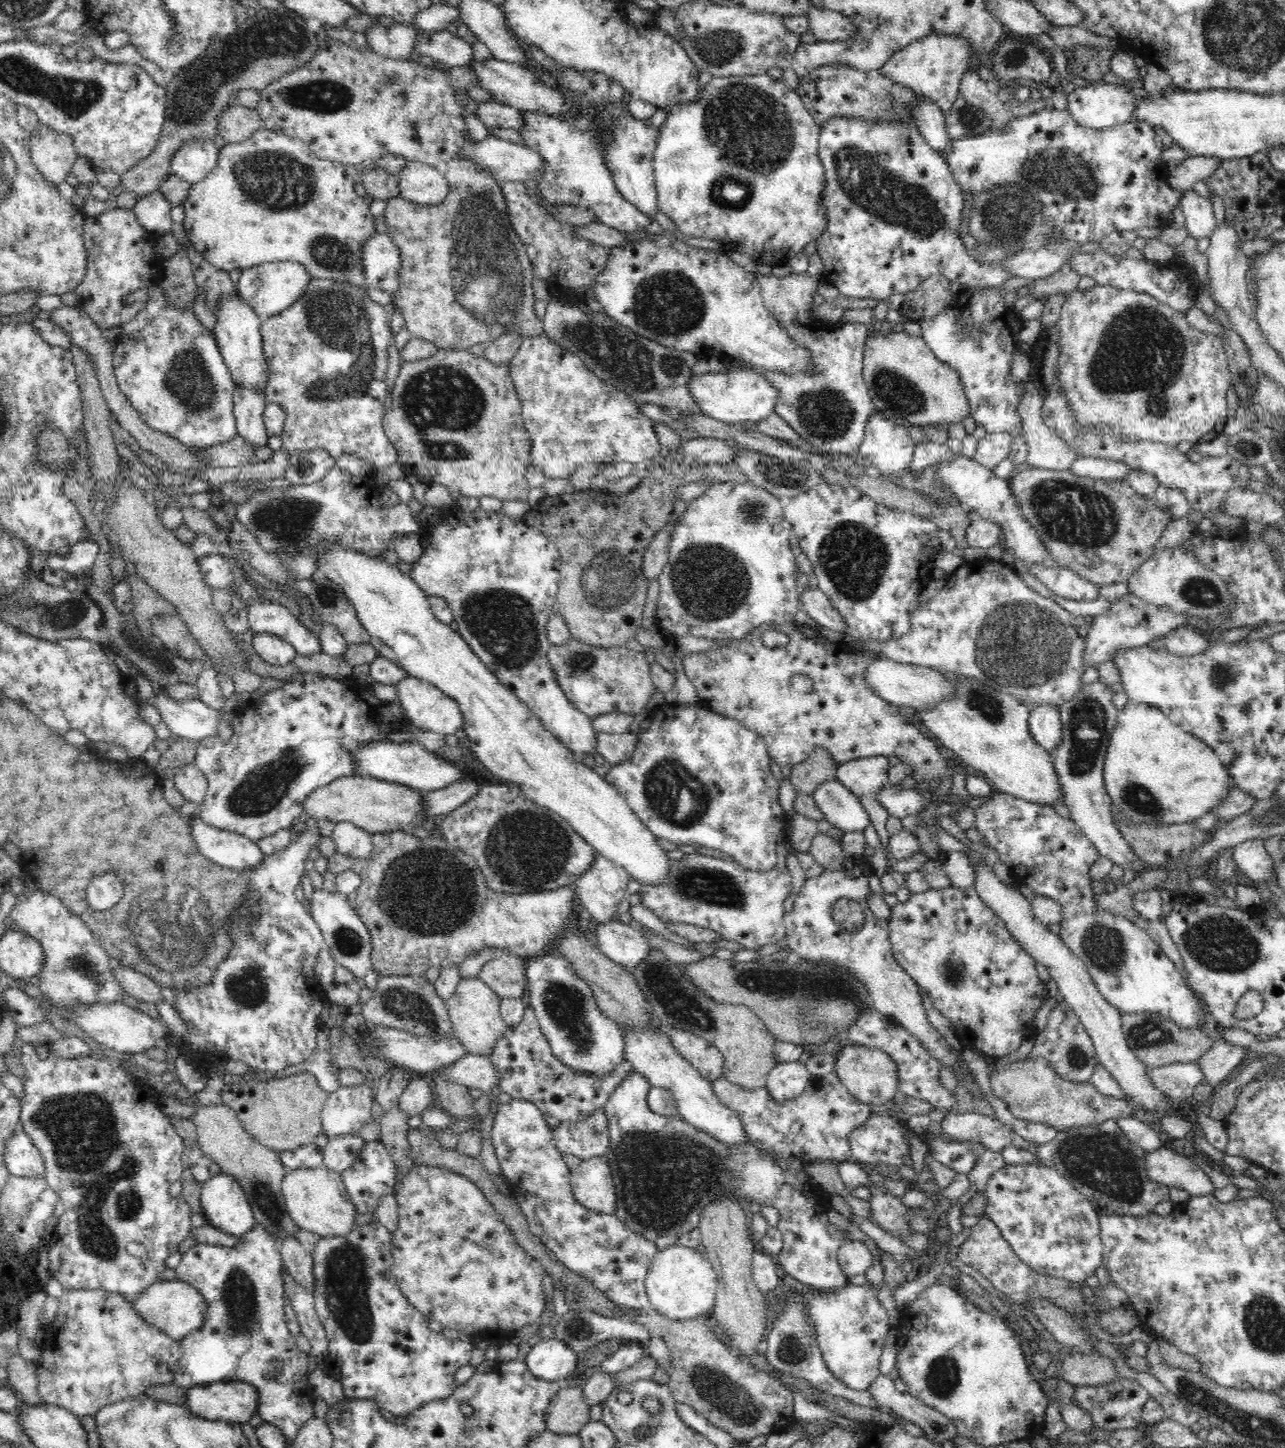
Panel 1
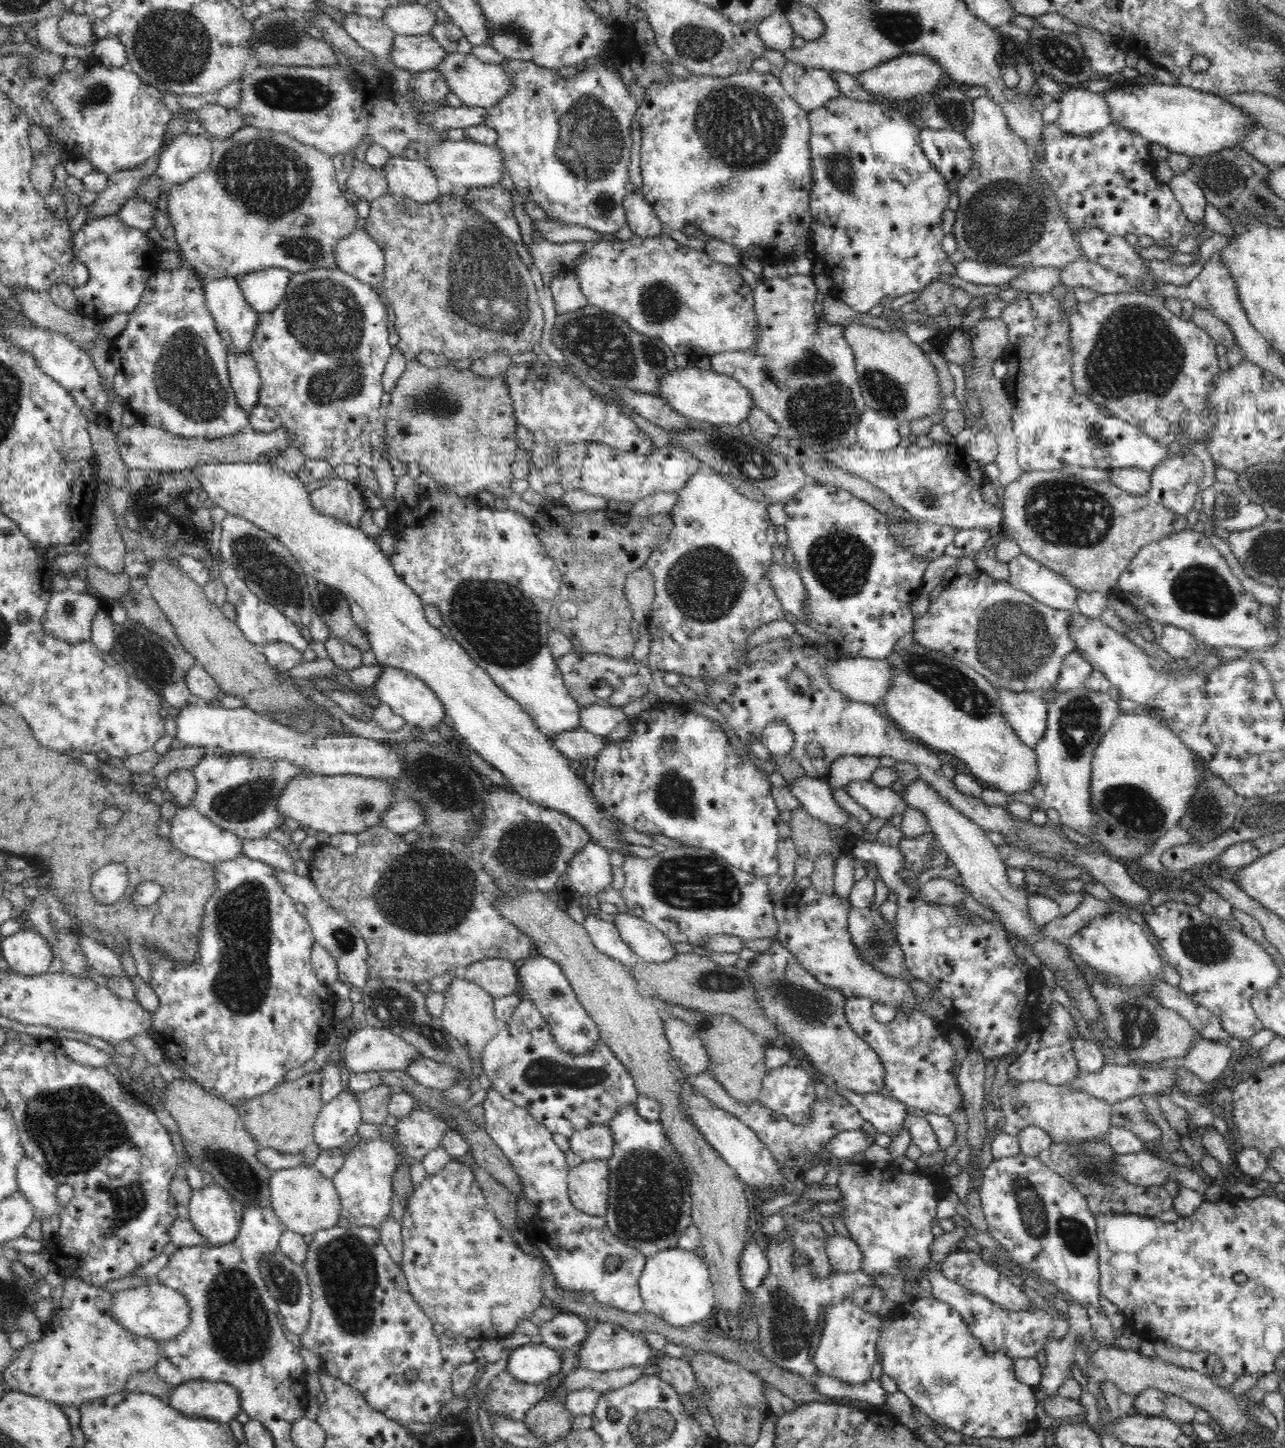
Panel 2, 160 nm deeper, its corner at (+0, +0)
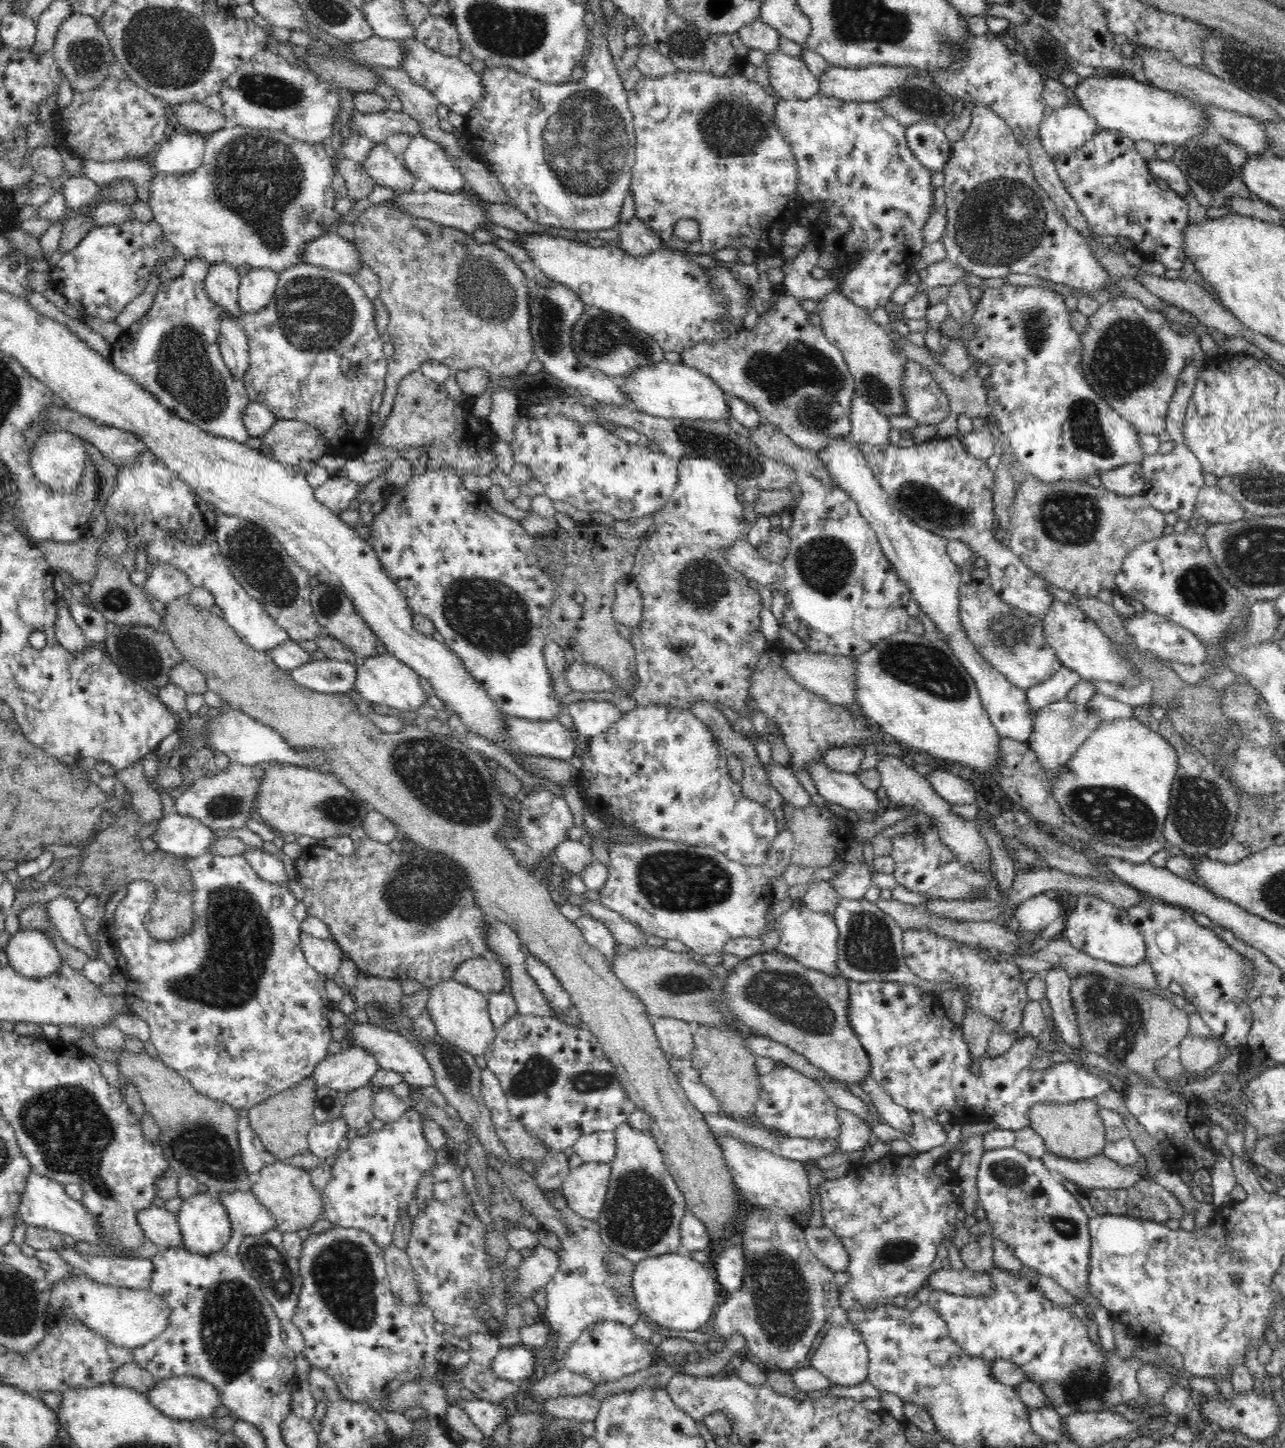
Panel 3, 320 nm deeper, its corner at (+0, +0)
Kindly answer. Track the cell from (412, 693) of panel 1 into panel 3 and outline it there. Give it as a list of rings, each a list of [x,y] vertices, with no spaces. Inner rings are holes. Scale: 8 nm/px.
[[[390,653],[361,658],[354,665],[355,683],[352,689],[361,696],[362,700],[403,711],[416,711],[420,706],[427,704],[428,694],[419,685],[418,673]]]

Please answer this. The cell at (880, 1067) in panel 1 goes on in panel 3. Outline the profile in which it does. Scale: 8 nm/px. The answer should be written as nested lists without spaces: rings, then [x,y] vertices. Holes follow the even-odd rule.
[[[775,950],[755,954],[738,963],[725,977],[724,1003],[740,1022],[762,1037],[770,1038],[809,1060],[812,1066],[842,1083],[861,1084],[870,1074],[869,1056],[850,1027],[848,1018],[849,987],[845,978],[830,977],[803,966],[787,954]]]

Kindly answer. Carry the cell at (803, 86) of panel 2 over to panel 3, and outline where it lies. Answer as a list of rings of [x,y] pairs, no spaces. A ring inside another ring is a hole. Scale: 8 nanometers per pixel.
[[[782,52],[765,55],[770,86],[782,99],[806,100],[819,94],[820,81],[808,69],[801,57]]]

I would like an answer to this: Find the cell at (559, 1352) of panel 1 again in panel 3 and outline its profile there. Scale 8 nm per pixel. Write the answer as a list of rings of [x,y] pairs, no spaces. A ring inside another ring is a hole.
[[[522,1344],[513,1347],[501,1347],[491,1364],[492,1372],[506,1380],[518,1382],[530,1378],[534,1364],[544,1362],[535,1358],[535,1354]]]

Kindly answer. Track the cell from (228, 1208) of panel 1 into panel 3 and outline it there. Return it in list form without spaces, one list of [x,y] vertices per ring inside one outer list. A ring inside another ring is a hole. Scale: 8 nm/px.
[[[196,1193],[183,1199],[177,1215],[184,1248],[192,1254],[217,1254],[229,1242],[232,1225],[226,1207],[212,1193]]]

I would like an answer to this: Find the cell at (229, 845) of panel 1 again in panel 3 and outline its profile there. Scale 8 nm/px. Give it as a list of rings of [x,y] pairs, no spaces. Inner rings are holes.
[[[172,813],[161,819],[151,837],[164,852],[197,857],[209,852],[209,844],[218,838],[218,832],[191,816]]]

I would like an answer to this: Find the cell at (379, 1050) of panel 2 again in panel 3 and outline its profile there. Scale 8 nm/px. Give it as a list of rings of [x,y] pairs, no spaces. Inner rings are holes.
[[[347,1047],[327,1055],[314,1067],[311,1077],[318,1087],[327,1086],[341,1095],[370,1085],[379,1069],[373,1054],[358,1047]]]

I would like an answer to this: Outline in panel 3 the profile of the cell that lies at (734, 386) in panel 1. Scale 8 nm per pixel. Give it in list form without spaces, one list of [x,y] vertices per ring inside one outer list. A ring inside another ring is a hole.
[[[663,360],[651,367],[640,366],[635,368],[627,377],[621,380],[623,383],[619,389],[629,398],[631,404],[635,405],[636,411],[642,411],[660,418],[727,421],[731,417],[727,407],[727,398],[730,395],[726,394],[710,377],[698,372],[691,366],[682,363],[670,364],[667,360]]]

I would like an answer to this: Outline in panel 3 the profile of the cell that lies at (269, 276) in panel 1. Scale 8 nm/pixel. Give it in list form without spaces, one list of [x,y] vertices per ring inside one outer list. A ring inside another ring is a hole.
[[[252,269],[242,276],[238,289],[238,304],[244,313],[262,310],[278,288],[279,271]]]

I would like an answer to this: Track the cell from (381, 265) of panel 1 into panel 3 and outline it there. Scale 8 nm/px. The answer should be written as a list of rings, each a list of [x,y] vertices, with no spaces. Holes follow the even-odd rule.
[[[336,232],[324,233],[307,242],[301,252],[301,262],[344,274],[353,273],[360,265],[366,265],[358,245],[342,239]]]

